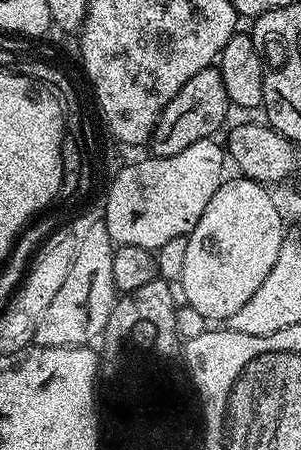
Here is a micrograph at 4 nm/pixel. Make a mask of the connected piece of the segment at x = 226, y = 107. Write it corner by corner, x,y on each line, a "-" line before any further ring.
210,67
199,71
199,75
194,75
183,83
183,88
171,103
159,115
157,125
153,129
152,135
147,142
147,149
154,157
166,157
167,155
179,155
179,151
184,151
191,147
191,143
208,141
221,129
221,124
225,121
225,116
231,112
227,89
223,87
221,70
217,67

